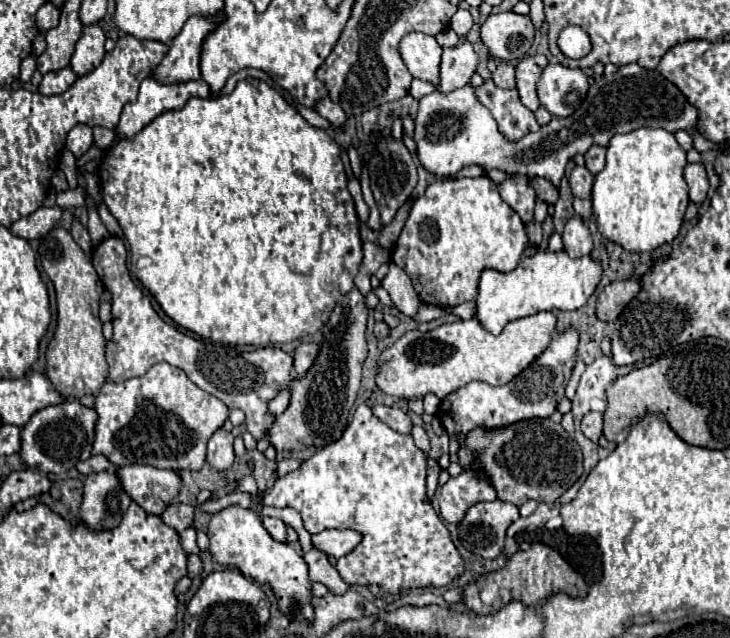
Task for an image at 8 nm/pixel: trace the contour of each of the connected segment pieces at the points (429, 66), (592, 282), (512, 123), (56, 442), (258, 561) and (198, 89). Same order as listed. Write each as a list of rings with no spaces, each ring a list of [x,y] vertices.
[[[407,33],[401,39],[399,53],[413,77],[425,79],[431,83],[439,81],[441,47],[437,45],[435,37],[425,33]]]
[[[537,251],[531,257],[521,257],[521,263],[509,273],[501,273],[495,269],[485,269],[481,273],[475,317],[489,333],[499,335],[501,329],[513,319],[553,309],[575,311],[587,303],[601,277],[603,265],[591,255],[571,259],[565,251]]]
[[[487,79],[475,89],[475,95],[477,101],[481,101],[481,105],[491,111],[501,129],[501,135],[507,141],[519,141],[521,137],[539,129],[533,113],[519,101],[515,89],[501,89],[491,79]]]
[[[77,399],[63,401],[59,405],[45,407],[37,411],[21,433],[21,457],[29,467],[37,467],[45,473],[63,473],[81,461],[91,457],[95,441],[97,411],[93,407],[81,405]]]
[[[229,505],[211,517],[207,537],[209,537],[209,553],[213,561],[217,561],[223,567],[233,565],[245,577],[271,585],[283,615],[313,619],[307,563],[303,561],[303,557],[299,557],[293,551],[289,543],[279,543],[265,531],[259,513],[255,513],[253,509],[243,509],[239,505]]]
[[[147,77],[145,81],[141,81],[141,87],[139,87],[139,97],[135,103],[127,103],[123,107],[123,113],[121,113],[121,121],[117,125],[117,133],[121,137],[133,137],[137,135],[147,123],[151,123],[155,117],[159,117],[161,113],[165,111],[175,111],[175,109],[183,109],[185,103],[191,99],[191,97],[211,97],[211,89],[209,85],[205,85],[205,81],[187,81],[187,83],[171,83],[171,85],[165,85],[165,83],[159,83],[155,77]]]

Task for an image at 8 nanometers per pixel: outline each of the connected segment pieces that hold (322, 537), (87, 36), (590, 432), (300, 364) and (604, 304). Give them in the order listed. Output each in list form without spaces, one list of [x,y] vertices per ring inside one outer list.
[[[325,529],[317,535],[313,535],[311,541],[323,553],[339,559],[361,543],[361,533],[357,533],[353,529]]]
[[[91,25],[83,29],[83,35],[75,47],[75,53],[71,57],[71,69],[77,75],[91,73],[101,65],[105,55],[105,33],[99,25]]]
[[[587,413],[583,419],[581,419],[581,431],[587,439],[591,439],[593,443],[599,441],[601,437],[601,429],[603,429],[603,415],[601,413]]]
[[[301,343],[295,353],[293,353],[293,371],[297,373],[297,377],[305,375],[307,369],[313,365],[315,357],[317,357],[319,347],[315,343]]]
[[[637,279],[609,283],[597,297],[597,319],[615,321],[625,309],[625,305],[639,293],[639,289],[641,285]]]

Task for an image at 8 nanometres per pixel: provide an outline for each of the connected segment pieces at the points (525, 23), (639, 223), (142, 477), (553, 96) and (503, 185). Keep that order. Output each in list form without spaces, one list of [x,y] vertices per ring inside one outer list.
[[[513,11],[509,13],[495,13],[489,15],[487,21],[481,27],[481,39],[483,43],[489,47],[489,53],[501,61],[519,61],[527,55],[527,51],[533,45],[533,37],[535,37],[535,29],[533,23],[527,15],[517,15]]]
[[[641,127],[611,139],[607,147],[607,165],[601,173],[595,175],[593,183],[593,217],[597,221],[597,229],[601,235],[627,251],[653,251],[663,243],[671,243],[681,229],[683,215],[689,203],[687,183],[683,179],[685,167],[685,151],[677,143],[675,135],[665,129],[649,129]]]
[[[127,465],[121,467],[117,473],[127,495],[153,515],[161,515],[183,489],[179,473],[171,469],[153,469],[151,465]]]
[[[549,63],[537,83],[541,105],[555,117],[569,117],[587,95],[589,83],[581,69],[569,69],[559,63]]]
[[[521,173],[509,175],[505,181],[499,183],[499,195],[521,215],[523,223],[533,221],[533,207],[537,195],[535,189],[531,187],[531,177],[525,177]]]

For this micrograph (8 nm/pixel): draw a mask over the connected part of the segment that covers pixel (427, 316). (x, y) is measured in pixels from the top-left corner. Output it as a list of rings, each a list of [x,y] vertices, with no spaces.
[[[421,305],[415,321],[433,321],[439,317],[449,315],[449,309],[441,309],[441,307],[433,307],[433,305]]]

